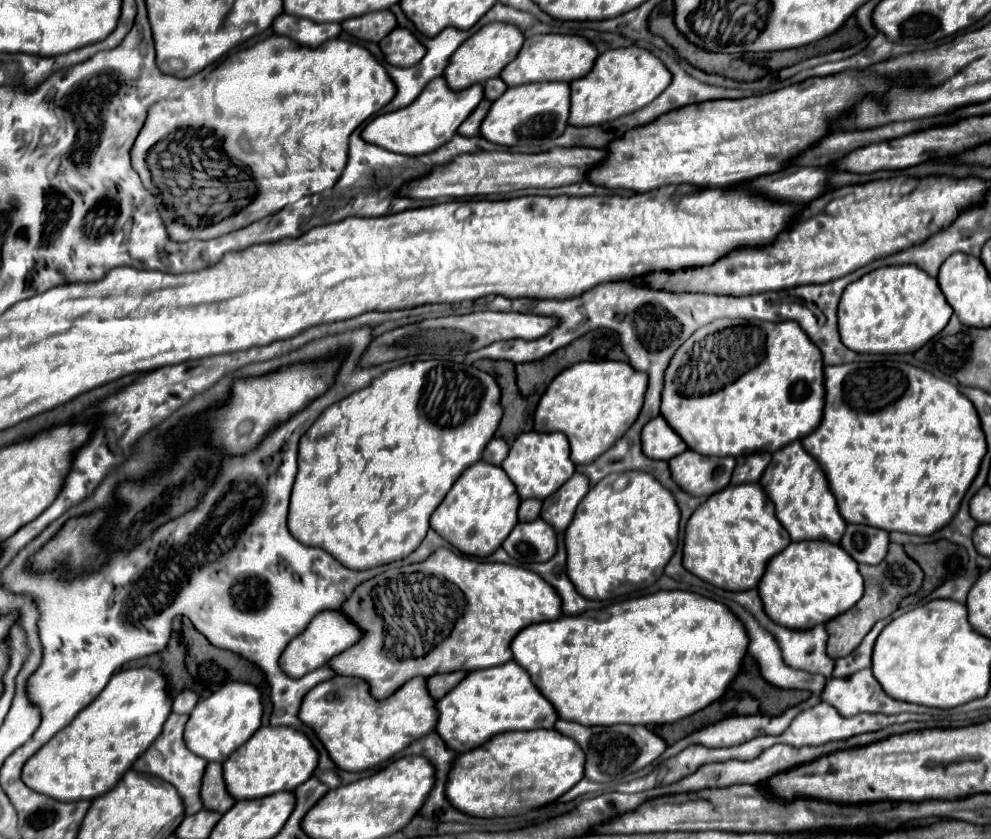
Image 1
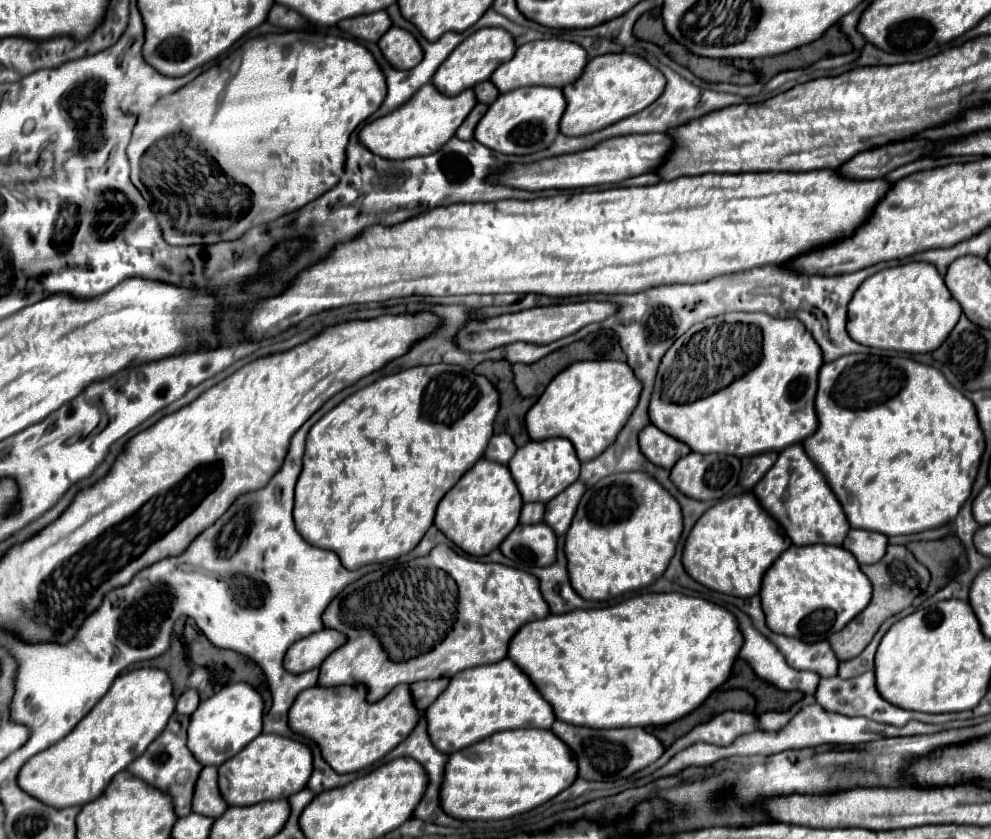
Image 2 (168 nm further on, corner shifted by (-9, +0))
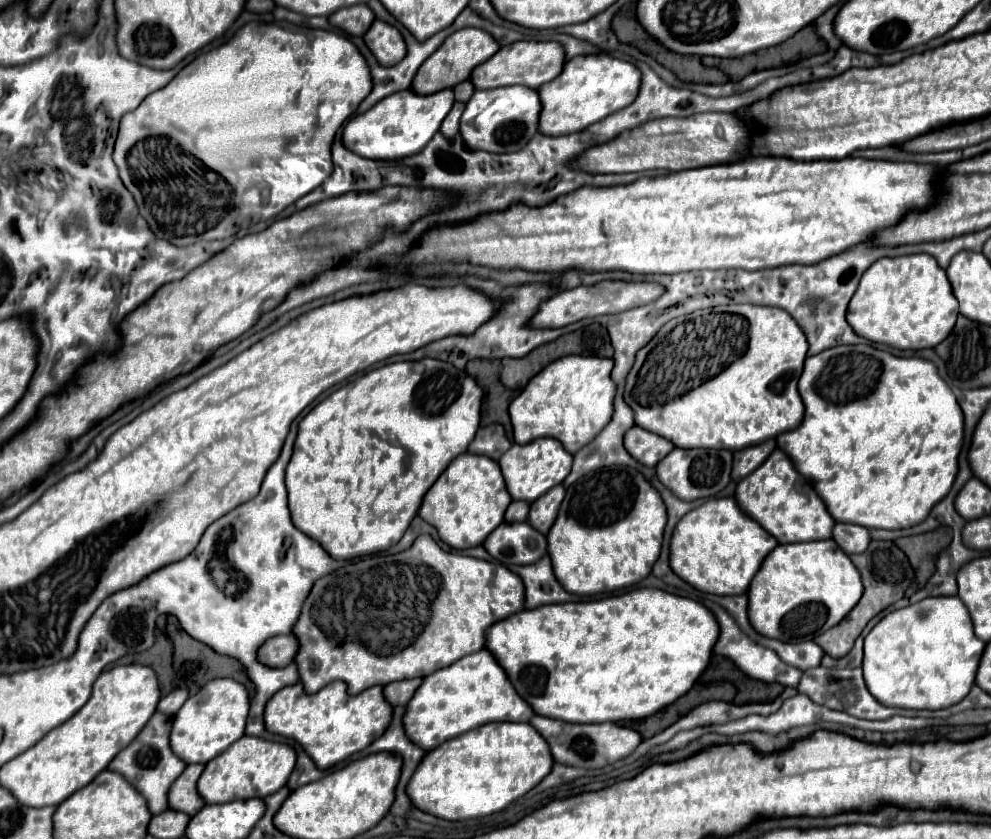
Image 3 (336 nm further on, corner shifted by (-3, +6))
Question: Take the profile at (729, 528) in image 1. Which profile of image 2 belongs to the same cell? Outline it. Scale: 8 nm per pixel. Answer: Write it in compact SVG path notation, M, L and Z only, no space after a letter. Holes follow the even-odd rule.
M743 493L715 503L701 515L685 541L683 567L697 583L711 591L733 597L753 597L759 593L765 571L789 545L783 527L759 507L755 495Z

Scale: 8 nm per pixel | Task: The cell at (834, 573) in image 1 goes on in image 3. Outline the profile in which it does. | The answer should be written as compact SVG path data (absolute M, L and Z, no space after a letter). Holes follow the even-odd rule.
M835 541L777 545L749 585L749 619L759 633L779 641L815 639L835 627L859 603L861 595L859 571Z

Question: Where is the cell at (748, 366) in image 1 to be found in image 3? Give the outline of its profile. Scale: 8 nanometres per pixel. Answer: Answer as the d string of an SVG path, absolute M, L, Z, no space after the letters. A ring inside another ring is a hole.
M723 305L699 309L691 315L671 319L637 353L625 385L625 401L635 411L635 425L673 441L675 447L739 451L801 425L803 401L797 383L807 349L805 333L779 307Z

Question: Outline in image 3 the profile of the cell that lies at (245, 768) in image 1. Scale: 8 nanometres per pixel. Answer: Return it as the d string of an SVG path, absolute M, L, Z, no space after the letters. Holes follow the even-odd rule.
M245 735L235 745L231 745L231 749L225 749L219 757L215 757L215 761L209 761L205 765L205 771L199 777L197 787L207 803L229 803L251 797L265 799L267 795L287 785L295 769L295 763L297 763L297 753L293 747Z

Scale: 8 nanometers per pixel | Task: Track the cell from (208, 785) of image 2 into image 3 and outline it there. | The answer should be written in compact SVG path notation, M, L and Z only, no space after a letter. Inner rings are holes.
M187 765L187 769L181 773L181 777L173 783L169 791L169 805L175 811L183 811L187 815L199 813L199 809L205 807L205 801L201 799L197 791L199 775L203 773L205 765Z

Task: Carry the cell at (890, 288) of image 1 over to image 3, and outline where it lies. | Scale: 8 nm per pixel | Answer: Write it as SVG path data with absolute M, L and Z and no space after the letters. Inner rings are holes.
M903 255L875 261L861 277L849 301L847 323L869 341L895 349L927 349L939 345L955 325L957 299L945 271L931 255Z

